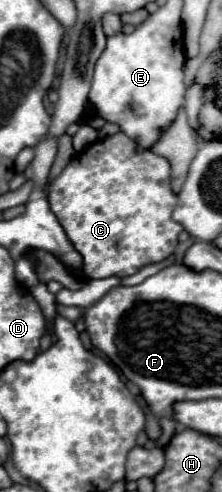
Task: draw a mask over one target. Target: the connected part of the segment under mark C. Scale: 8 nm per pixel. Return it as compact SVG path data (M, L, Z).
M123 132L101 138L93 142L89 150L75 156L49 186L49 204L53 214L57 214L57 220L61 222L69 242L73 242L81 258L85 258L85 270L81 270L81 274L77 274L77 270L69 270L81 280L99 280L111 276L125 278L149 264L159 264L175 252L177 236L183 230L183 226L171 218L177 196L171 192L169 162L151 150L137 152L135 142Z

